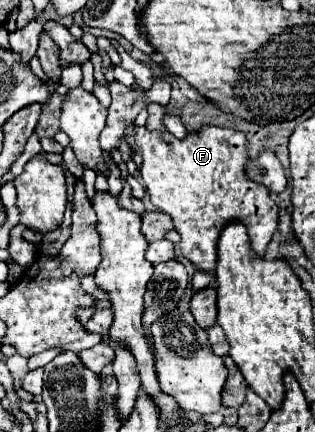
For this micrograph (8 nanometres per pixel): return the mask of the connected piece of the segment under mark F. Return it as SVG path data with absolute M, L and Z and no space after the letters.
M216 125L200 127L188 133L186 139L160 143L150 155L142 157L140 177L152 203L172 217L174 229L182 237L182 255L202 271L216 269L216 243L228 221L242 221L248 227L258 255L264 255L272 233L278 229L278 207L264 185L246 177L248 163L246 135Z

